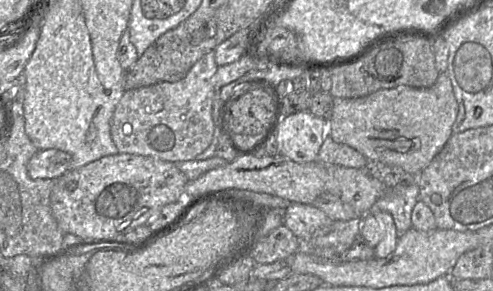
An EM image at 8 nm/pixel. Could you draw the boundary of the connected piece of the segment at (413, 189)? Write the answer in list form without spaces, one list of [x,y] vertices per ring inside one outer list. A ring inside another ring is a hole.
[[[417,183],[396,185],[388,188],[387,193],[373,205],[373,209],[389,213],[398,234],[402,234],[412,228],[411,213],[418,201],[419,187]]]

